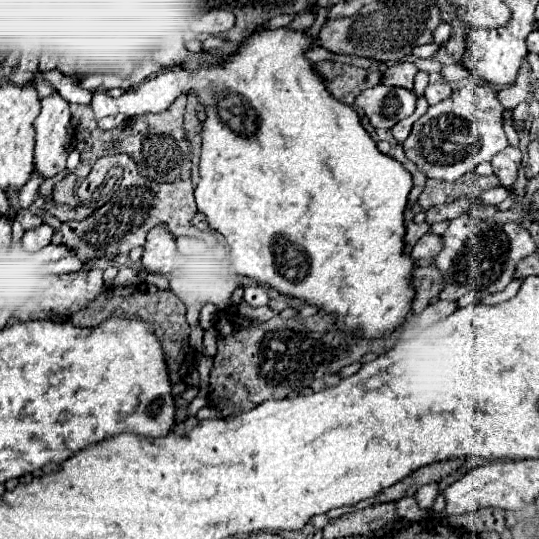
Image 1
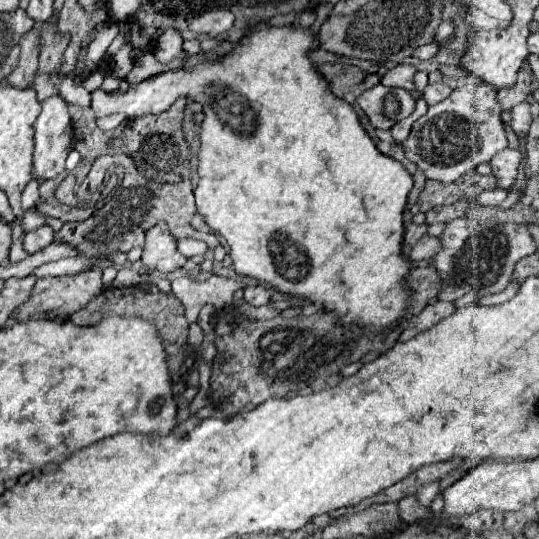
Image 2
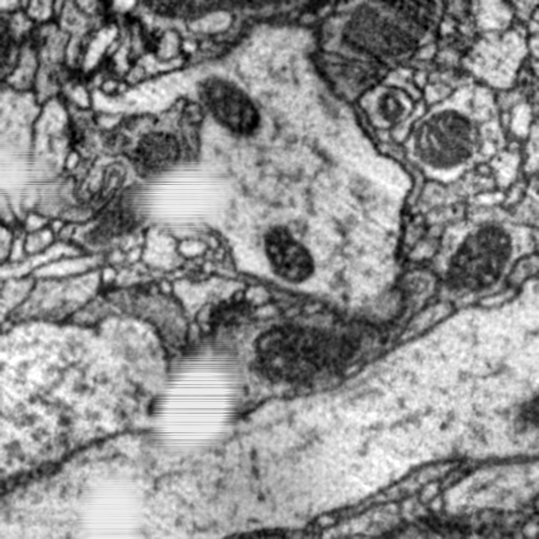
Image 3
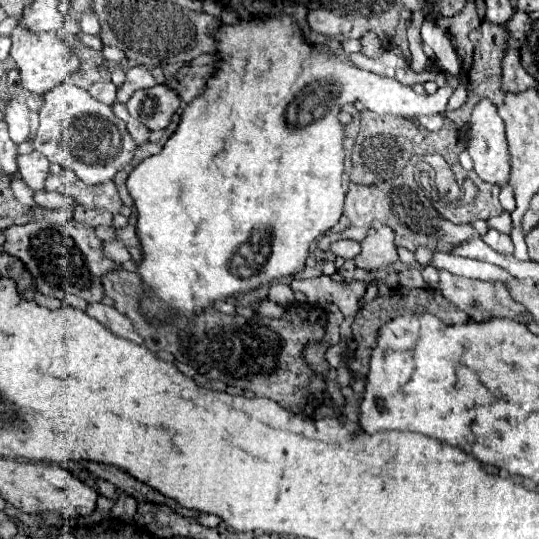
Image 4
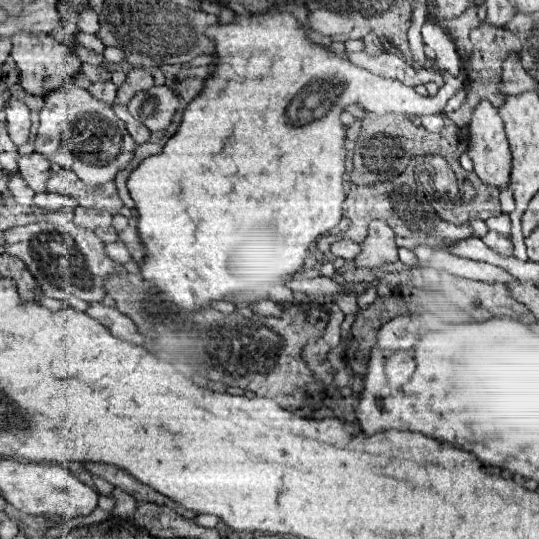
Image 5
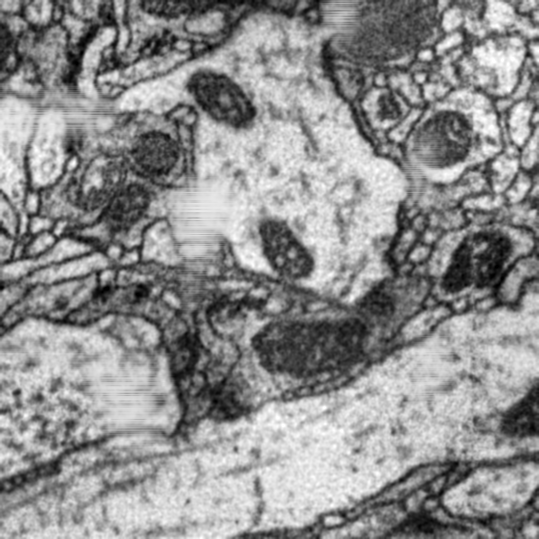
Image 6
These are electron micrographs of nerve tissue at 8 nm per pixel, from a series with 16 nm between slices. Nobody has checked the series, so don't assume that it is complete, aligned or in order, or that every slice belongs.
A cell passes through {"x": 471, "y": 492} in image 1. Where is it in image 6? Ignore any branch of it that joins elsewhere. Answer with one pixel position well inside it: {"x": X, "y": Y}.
{"x": 490, "y": 491}

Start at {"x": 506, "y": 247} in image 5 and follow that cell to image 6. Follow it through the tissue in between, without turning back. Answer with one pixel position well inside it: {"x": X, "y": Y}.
{"x": 39, "y": 245}

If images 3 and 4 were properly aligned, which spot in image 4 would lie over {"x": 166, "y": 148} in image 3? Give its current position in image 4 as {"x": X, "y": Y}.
{"x": 372, "y": 148}

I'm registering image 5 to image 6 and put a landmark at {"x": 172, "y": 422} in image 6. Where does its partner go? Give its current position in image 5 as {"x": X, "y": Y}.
{"x": 366, "y": 422}

